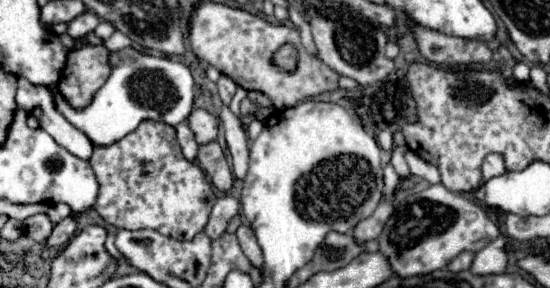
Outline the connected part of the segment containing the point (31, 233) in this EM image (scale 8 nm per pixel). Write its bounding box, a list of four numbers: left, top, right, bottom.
[24,214,52,242]

